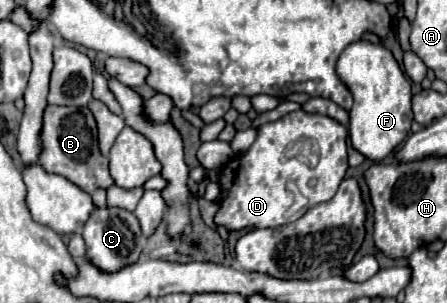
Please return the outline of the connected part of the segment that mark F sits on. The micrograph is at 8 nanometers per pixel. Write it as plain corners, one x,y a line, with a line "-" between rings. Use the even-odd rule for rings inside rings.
365,40
349,44
337,60
335,68
339,80
353,94
353,108
349,110
349,138
357,152
371,160
383,160
389,156
411,132
411,84
397,64
391,50
383,44
371,44

